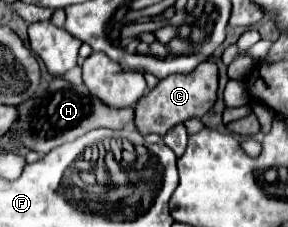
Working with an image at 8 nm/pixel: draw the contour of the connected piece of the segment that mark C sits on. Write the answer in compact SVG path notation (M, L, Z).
M201 62L189 74L173 74L149 90L135 106L135 128L141 136L147 134L167 134L175 124L185 122L193 116L203 116L217 98L217 64L215 62Z

